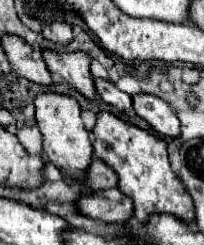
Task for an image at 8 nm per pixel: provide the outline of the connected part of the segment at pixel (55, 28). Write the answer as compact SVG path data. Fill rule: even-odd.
M54 19L54 21L44 23L42 35L46 39L58 41L58 43L70 43L72 41L72 29L70 29L70 25L64 19Z

